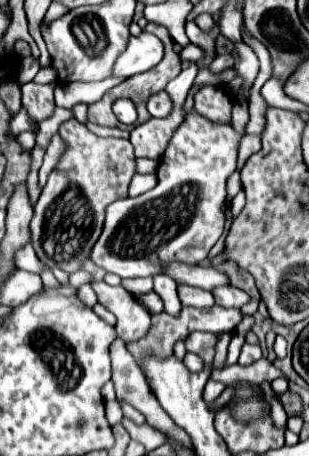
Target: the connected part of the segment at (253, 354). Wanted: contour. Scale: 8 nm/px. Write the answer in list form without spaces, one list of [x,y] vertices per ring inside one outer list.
[[[244,344],[242,346],[242,354],[240,354],[240,360],[238,364],[246,366],[246,364],[252,364],[256,360],[260,360],[262,356],[262,350],[260,350],[260,344]]]

